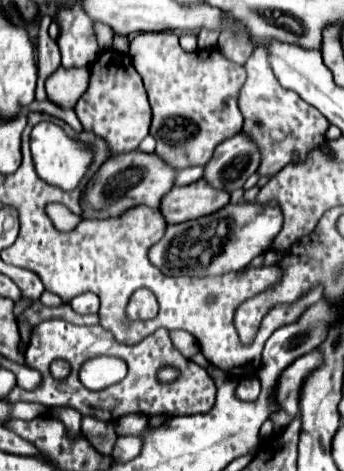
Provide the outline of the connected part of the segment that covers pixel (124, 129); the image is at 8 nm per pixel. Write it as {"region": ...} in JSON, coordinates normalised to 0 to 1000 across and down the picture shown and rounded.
{"region":[[[305,106],[288,115],[288,127],[265,140],[259,187],[218,221],[218,238],[247,276],[265,276],[288,293],[311,297],[323,327],[375,323],[410,306],[410,297],[433,285],[439,225],[410,161],[392,153],[369,115],[346,115],[334,106]]]}

